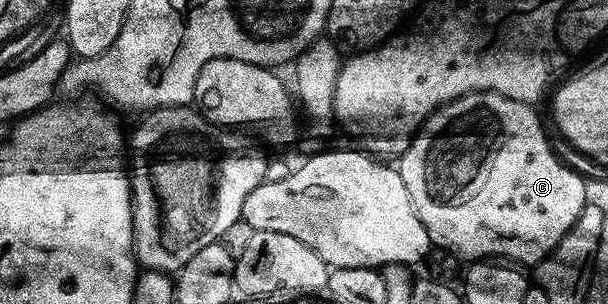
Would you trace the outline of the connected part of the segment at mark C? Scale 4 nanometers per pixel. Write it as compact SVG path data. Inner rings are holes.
M474 91L461 96L460 99L455 99L452 103L438 107L427 118L427 122L415 132L407 150L398 160L397 170L405 181L405 189L409 189L413 209L417 209L417 217L421 221L421 225L425 225L425 233L429 233L431 242L436 248L444 247L445 250L452 251L455 255L464 255L467 261L483 261L488 257L502 257L504 260L514 261L519 265L524 265L523 263L537 265L546 255L551 254L552 249L561 241L561 237L565 237L565 233L577 221L577 217L589 202L587 183L573 168L566 167L555 156L555 151L551 148L546 133L543 132L543 123L539 120L539 115L535 110L536 108L530 103L513 101L509 97L498 95L492 91Z

